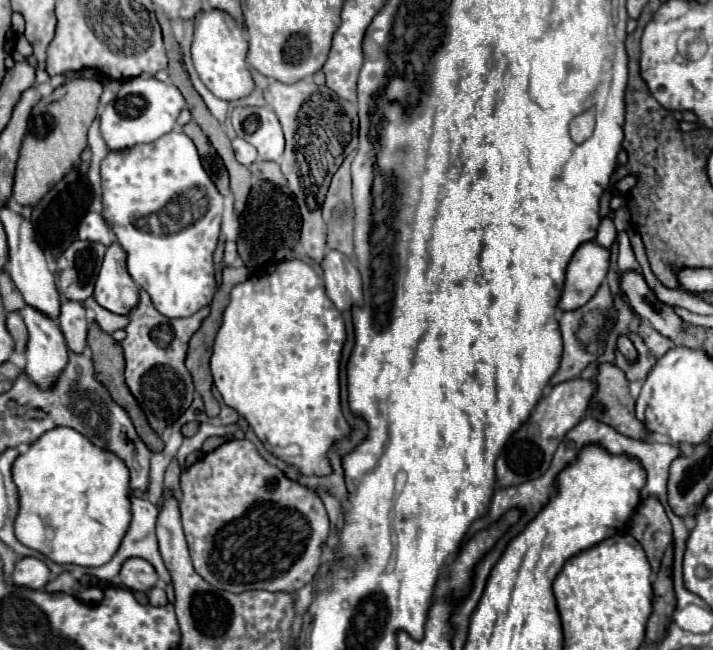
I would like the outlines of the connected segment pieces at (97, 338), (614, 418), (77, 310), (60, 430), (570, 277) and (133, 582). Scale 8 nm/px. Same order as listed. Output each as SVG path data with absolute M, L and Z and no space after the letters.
M92 322L90 330L88 330L88 346L92 350L92 360L94 360L94 366L96 366L96 378L100 378L100 382L104 382L104 386L108 388L108 392L112 394L112 398L128 412L128 416L132 418L134 426L136 426L136 432L140 434L142 442L152 450L152 452L160 452L164 448L164 442L158 438L158 434L150 428L144 412L140 410L136 398L130 394L130 388L126 386L124 382L124 352L122 352L122 346L110 336L106 334L104 330L100 330L100 326L96 322Z
M600 364L600 372L596 376L598 392L590 402L590 416L600 422L610 424L620 434L646 442L650 432L634 414L634 398L628 388L628 410L626 410L626 374L614 364Z
M62 298L58 324L64 332L68 348L76 350L76 352L84 352L88 322L86 322L86 308L82 306L82 302Z
M58 426L42 434L12 466L20 490L16 538L58 564L102 566L116 554L130 518L130 472L112 452L94 446L80 432Z
M596 240L584 242L566 268L566 286L560 298L562 310L584 306L598 290L610 268L610 250Z
M130 558L128 562L124 562L124 566L120 570L120 582L130 590L146 592L156 586L158 574L150 562L146 562L142 558Z

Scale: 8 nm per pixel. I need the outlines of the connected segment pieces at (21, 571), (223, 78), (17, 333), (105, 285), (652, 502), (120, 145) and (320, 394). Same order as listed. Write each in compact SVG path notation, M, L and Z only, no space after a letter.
M20 558L16 562L16 570L12 574L12 582L16 586L28 586L28 588L44 588L50 580L50 570L46 562L40 558Z
M206 10L196 18L192 60L194 60L200 80L220 100L232 102L232 100L240 100L252 94L254 80L246 64L246 54L248 54L246 34L240 26L236 26L236 22L232 22L228 14L224 14L222 10Z
M18 310L6 314L6 326L8 326L8 332L12 334L12 338L16 342L16 352L22 352L26 348L26 342L28 342L28 330L26 330L24 320L22 320Z
M112 244L106 250L94 298L114 314L128 314L138 304L138 286L128 276L126 253L120 244Z
M646 498L632 516L630 534L642 544L652 570L660 568L666 546L672 542L672 524L658 498Z
M130 78L122 82L116 98L100 114L100 130L110 150L124 150L140 142L154 142L174 130L178 114L186 106L180 90L156 78Z
M302 260L278 262L254 272L246 282L236 284L230 292L230 304L224 310L224 320L216 334L210 368L224 402L246 418L268 450L288 444L300 446L302 452L292 464L306 476L330 474L328 450L334 440L350 434L350 426L340 410L338 382L344 340L346 332L340 310L326 296L324 280Z

